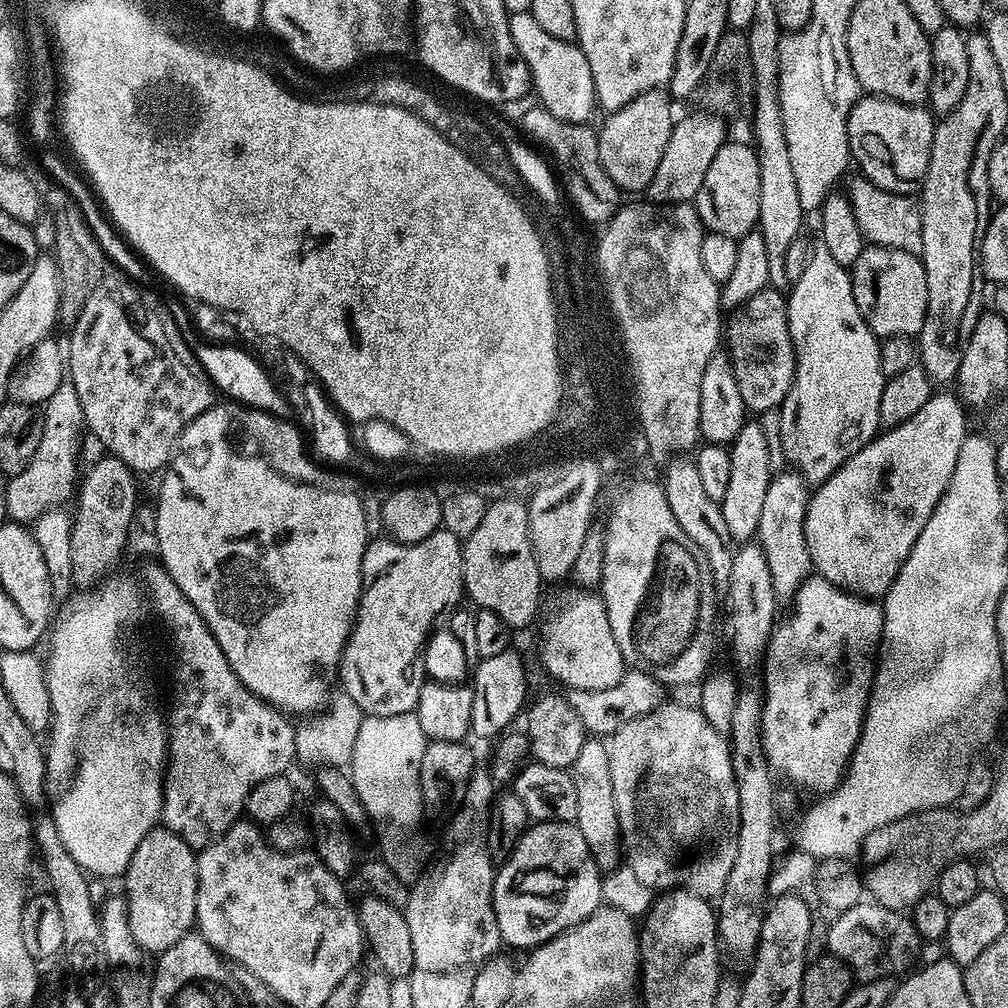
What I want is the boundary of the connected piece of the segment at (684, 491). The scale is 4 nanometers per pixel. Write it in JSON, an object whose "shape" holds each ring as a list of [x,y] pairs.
{"shape":[[[672,458],[667,464],[668,469],[664,472],[662,487],[666,502],[670,506],[670,514],[674,514],[678,526],[686,530],[686,538],[690,538],[690,542],[694,542],[698,550],[702,550],[717,589],[727,589],[730,582],[730,565],[734,562],[732,557],[734,541],[730,538],[730,530],[726,527],[726,518],[722,518],[719,503],[714,498],[709,498],[706,489],[702,487],[702,477],[698,475],[695,459]]]}

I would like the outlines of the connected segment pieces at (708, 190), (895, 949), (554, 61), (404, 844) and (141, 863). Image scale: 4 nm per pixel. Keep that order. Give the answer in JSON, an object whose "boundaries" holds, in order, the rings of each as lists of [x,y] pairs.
{"boundaries":[[[[726,142],[714,154],[714,162],[706,169],[706,178],[702,178],[702,186],[698,186],[698,194],[694,201],[694,207],[705,229],[709,232],[726,234],[737,238],[753,231],[759,225],[758,218],[758,154],[751,143],[732,144]]],[[[875,902],[856,904],[853,908],[839,913],[834,920],[836,921],[828,928],[827,951],[848,965],[853,977],[860,982],[877,980],[883,976],[892,978],[897,975],[895,972],[903,973],[911,969],[912,959],[922,947],[915,926],[904,912],[883,908]]],[[[513,11],[508,22],[518,54],[529,67],[531,87],[540,99],[537,100],[539,107],[550,110],[550,114],[554,114],[554,118],[562,118],[562,122],[588,124],[592,111],[597,111],[598,105],[594,74],[590,74],[590,62],[586,62],[586,54],[582,54],[575,43],[546,34],[546,30],[542,30],[542,26],[538,26],[537,20],[532,17],[531,11]]],[[[415,711],[389,716],[365,716],[362,727],[358,729],[358,738],[354,741],[350,765],[354,790],[362,800],[371,827],[376,827],[380,852],[388,863],[387,871],[405,882],[415,881],[425,867],[424,836],[420,833],[426,817],[420,789],[420,767],[425,743],[422,722],[418,722]]],[[[163,826],[152,828],[138,842],[138,850],[134,850],[122,877],[122,895],[128,901],[130,934],[144,953],[165,952],[178,938],[193,931],[198,894],[196,858],[197,853],[182,837]]]]}

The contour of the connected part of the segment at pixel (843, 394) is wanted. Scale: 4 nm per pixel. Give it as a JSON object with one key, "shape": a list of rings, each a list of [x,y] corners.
{"shape":[[[822,246],[809,251],[806,271],[791,285],[786,303],[792,351],[796,354],[796,373],[779,407],[782,450],[785,461],[809,485],[819,486],[881,431],[880,403],[886,377],[880,365],[880,340],[868,329],[868,323],[858,310],[858,302],[854,302],[849,269],[838,266],[830,250]]]}

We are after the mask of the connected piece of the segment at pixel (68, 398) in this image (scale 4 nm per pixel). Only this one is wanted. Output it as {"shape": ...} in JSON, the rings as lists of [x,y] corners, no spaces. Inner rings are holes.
{"shape":[[[70,382],[58,386],[58,390],[42,405],[42,419],[42,438],[38,441],[38,450],[34,450],[34,458],[30,458],[30,466],[8,481],[3,511],[9,521],[17,524],[27,525],[48,508],[63,505],[63,500],[71,501],[78,484],[76,451],[80,448],[80,431],[83,433],[86,425],[82,402],[78,402],[78,390],[74,390]]]}

